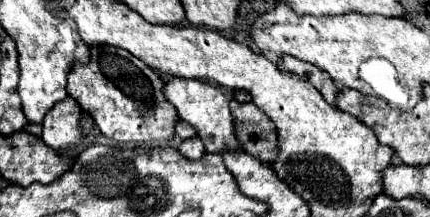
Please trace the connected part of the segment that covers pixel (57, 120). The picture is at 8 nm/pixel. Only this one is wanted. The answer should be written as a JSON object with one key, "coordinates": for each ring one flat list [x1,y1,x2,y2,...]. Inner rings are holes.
{"coordinates":[[67,97,45,115,43,119,43,135,41,139,57,151,77,143,81,139,81,125,79,125,81,109,75,99]]}

